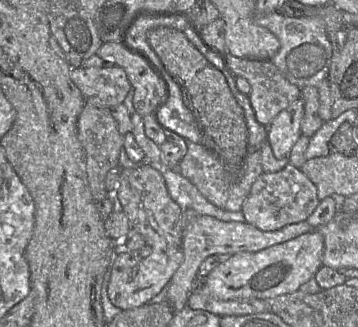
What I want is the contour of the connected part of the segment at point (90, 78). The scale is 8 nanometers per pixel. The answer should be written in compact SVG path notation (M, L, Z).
M115 65L112 67L77 67L70 71L70 78L80 90L84 103L98 108L113 108L121 103L131 89L125 71Z

